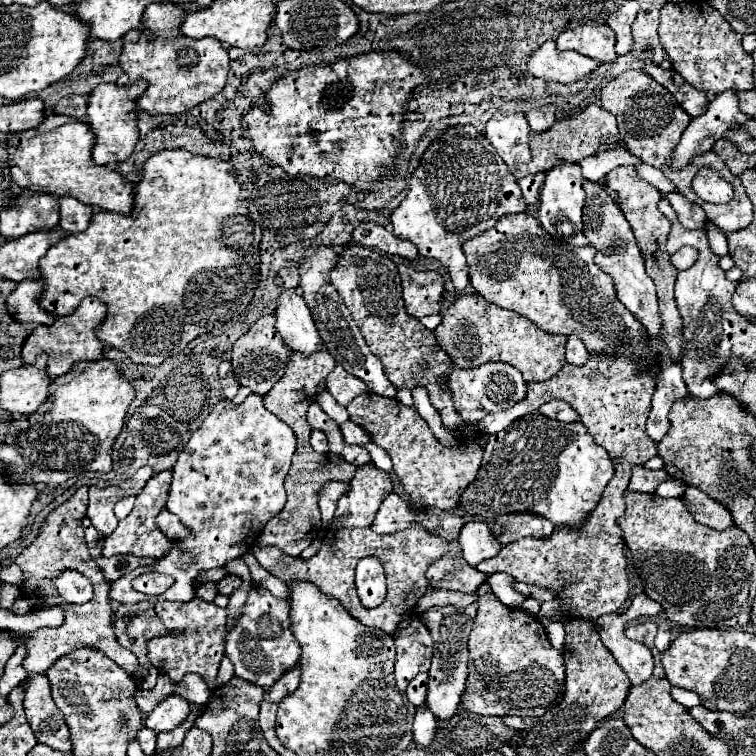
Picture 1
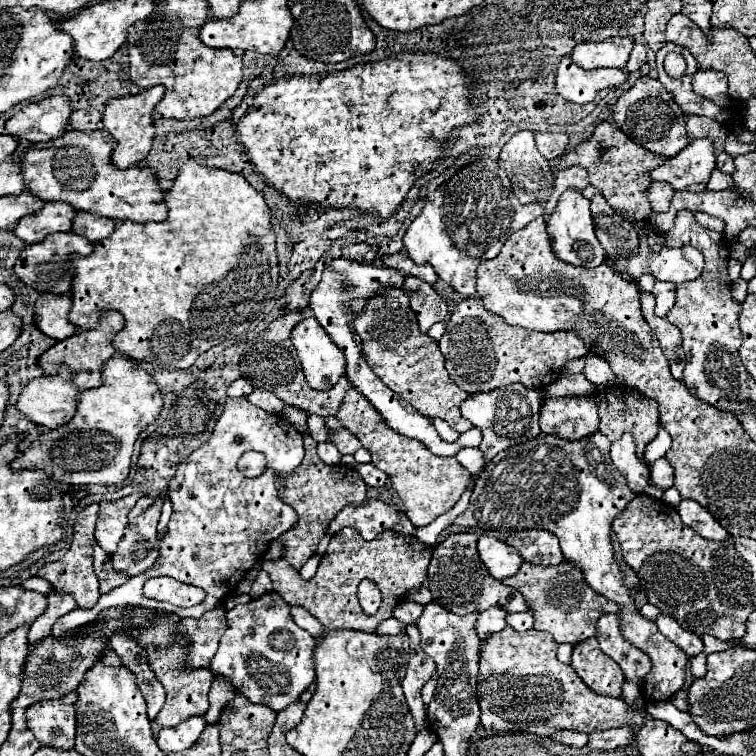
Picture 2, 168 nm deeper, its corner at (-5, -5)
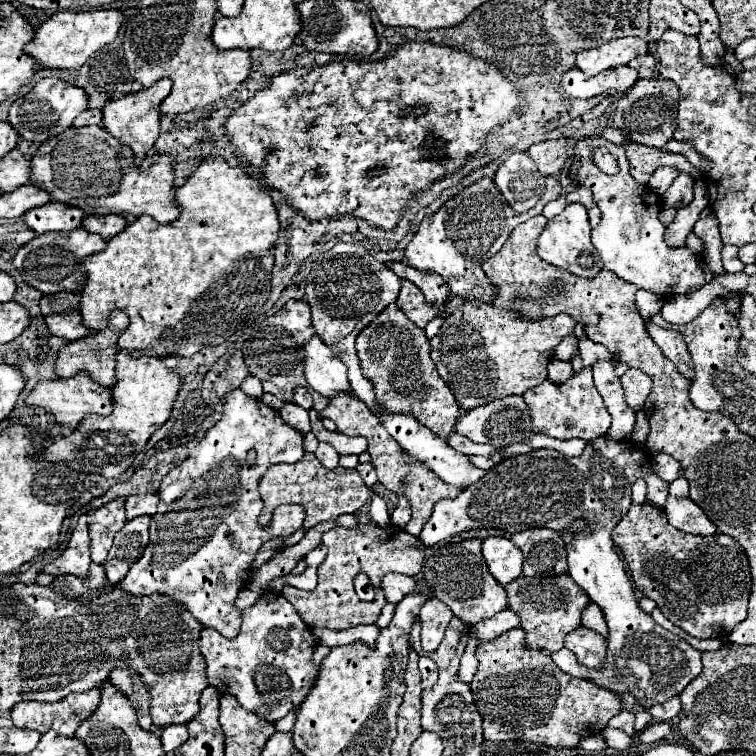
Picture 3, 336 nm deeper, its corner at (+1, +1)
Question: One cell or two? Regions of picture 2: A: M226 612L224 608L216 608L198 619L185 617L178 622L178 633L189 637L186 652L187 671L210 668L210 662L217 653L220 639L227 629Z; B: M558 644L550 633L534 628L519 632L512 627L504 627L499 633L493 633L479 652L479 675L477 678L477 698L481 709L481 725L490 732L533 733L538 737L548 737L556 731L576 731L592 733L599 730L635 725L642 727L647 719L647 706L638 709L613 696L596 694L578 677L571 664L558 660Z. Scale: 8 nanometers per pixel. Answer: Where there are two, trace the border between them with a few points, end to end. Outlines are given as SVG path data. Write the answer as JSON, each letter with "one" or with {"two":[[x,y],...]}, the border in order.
{"A":"one","B":"one"}

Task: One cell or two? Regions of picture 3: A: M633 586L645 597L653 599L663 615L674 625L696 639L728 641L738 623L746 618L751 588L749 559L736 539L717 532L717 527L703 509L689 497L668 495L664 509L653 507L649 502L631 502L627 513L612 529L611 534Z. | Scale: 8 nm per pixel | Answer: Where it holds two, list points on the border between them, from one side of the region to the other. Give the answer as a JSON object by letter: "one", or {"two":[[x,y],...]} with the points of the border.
{"A":{"two":[[664,509],[667,520],[683,532],[700,535],[716,532]]}}

